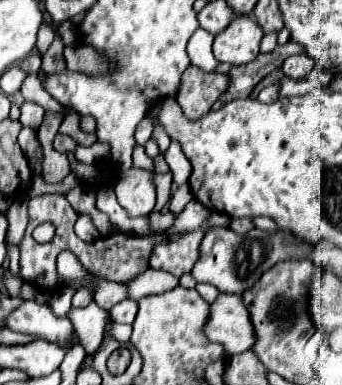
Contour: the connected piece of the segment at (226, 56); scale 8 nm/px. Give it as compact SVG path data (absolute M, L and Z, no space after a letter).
M236 17L222 33L214 37L212 53L216 61L230 65L246 65L256 59L262 33L252 17Z

